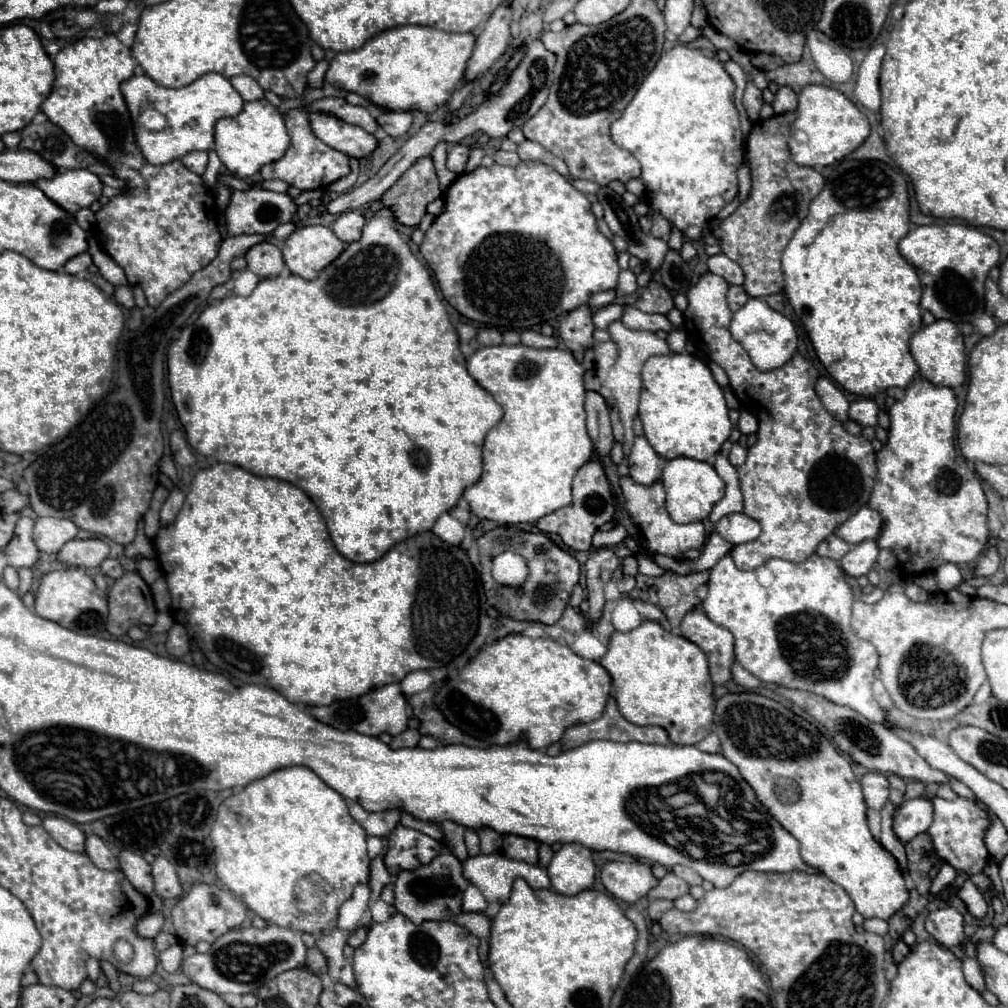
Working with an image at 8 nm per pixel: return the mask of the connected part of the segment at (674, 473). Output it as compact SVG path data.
M690 457L668 459L662 471L662 485L666 487L666 509L670 517L678 523L692 523L706 519L714 503L718 503L724 497L724 481L718 477L714 467Z

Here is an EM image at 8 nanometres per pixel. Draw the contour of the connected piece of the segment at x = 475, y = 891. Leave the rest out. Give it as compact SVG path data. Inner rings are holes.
M472 885L472 889L466 889L466 893L462 897L462 911L464 913L484 913L486 905L488 903L476 885Z

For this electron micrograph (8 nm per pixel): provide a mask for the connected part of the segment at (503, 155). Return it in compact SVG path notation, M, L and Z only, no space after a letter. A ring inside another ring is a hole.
M498 151L496 155L494 155L494 161L496 163L500 163L500 165L518 165L520 163L520 157L518 157L518 153L510 153L510 151Z

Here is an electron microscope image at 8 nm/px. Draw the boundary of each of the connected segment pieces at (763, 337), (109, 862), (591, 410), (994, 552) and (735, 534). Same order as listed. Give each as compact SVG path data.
M750 299L742 309L738 309L734 313L730 333L748 351L752 363L760 371L770 371L770 369L782 367L796 353L798 337L796 337L796 329L792 325L792 321L786 319L784 315L780 315L778 311L770 309L768 303L762 299Z
M88 835L84 849L90 861L94 861L94 865L98 865L100 869L118 869L118 859L112 855L112 851L104 845L104 841L98 835Z
M594 391L586 393L586 413L588 413L586 427L594 441L598 455L600 457L610 455L612 445L614 445L614 435L612 435L612 427L610 427L608 407L606 407L606 401L602 399L602 395L598 395Z
M988 547L982 557L978 559L976 563L976 573L978 575L984 575L984 577L990 577L998 571L1000 567L1000 555L998 555L998 549L996 547Z
M732 513L732 515L724 515L718 525L716 525L718 533L730 541L732 545L740 545L740 543L748 543L754 541L760 533L762 527L756 519L748 517L746 513Z

